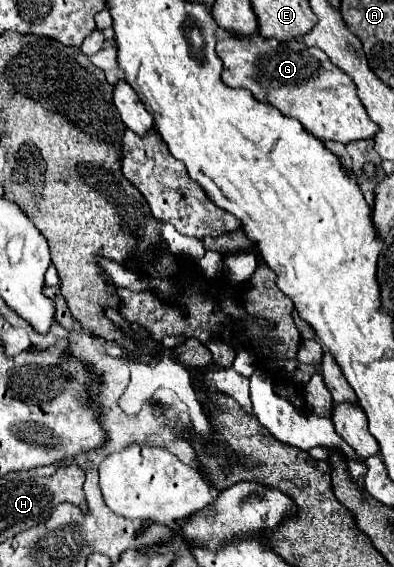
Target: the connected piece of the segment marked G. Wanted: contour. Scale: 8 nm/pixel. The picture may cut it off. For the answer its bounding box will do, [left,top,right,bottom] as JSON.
[216,34,378,144]

